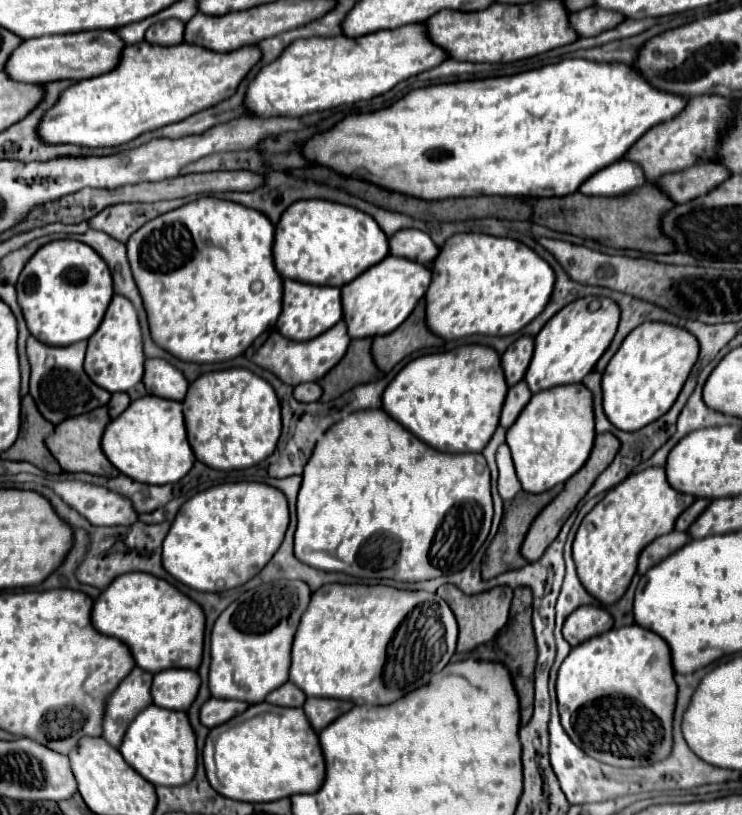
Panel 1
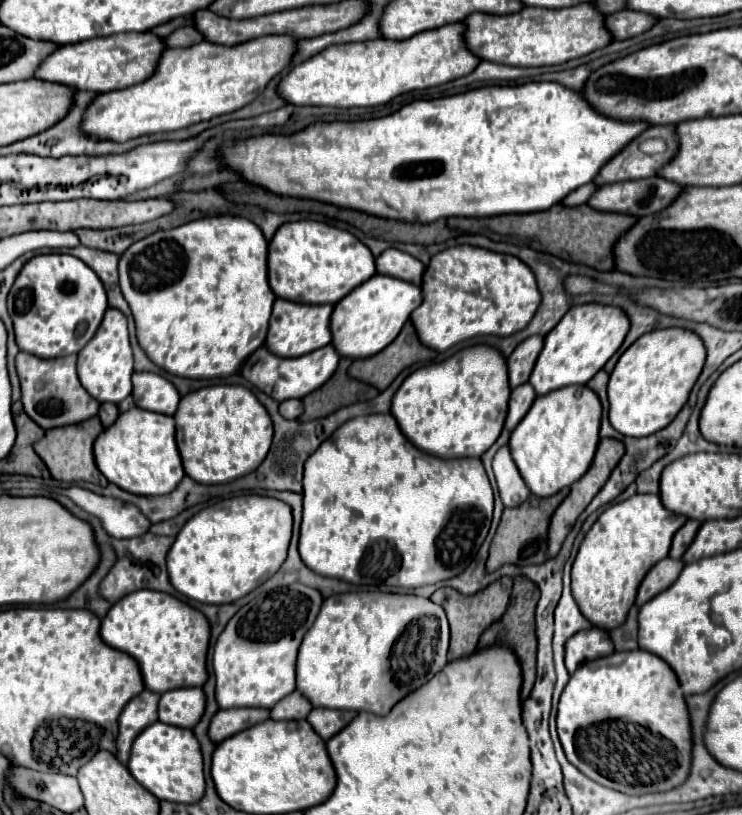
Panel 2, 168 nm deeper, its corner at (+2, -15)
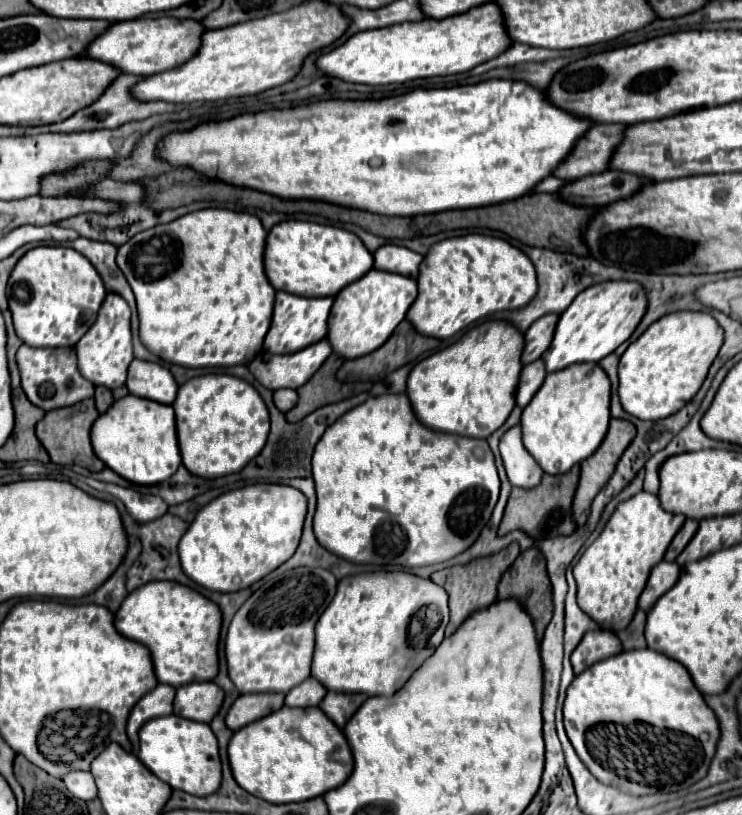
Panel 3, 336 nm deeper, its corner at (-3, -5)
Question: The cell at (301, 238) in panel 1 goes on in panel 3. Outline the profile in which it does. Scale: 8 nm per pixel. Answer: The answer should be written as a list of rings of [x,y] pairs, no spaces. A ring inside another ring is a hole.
[[[288,220],[276,224],[266,238],[264,270],[274,290],[284,290],[300,296],[336,296],[344,286],[362,278],[372,270],[372,254],[360,238],[348,230],[322,226],[314,222]]]

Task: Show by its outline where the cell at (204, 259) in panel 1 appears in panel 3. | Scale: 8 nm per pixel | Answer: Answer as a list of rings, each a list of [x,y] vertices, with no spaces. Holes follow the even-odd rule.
[[[206,208],[144,230],[120,246],[116,262],[138,302],[140,342],[162,360],[186,368],[248,364],[262,350],[276,292],[264,274],[264,242],[266,230],[258,216]]]

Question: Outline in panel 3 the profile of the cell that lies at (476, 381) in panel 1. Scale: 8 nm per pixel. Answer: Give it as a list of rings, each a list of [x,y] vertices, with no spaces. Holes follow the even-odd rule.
[[[486,320],[478,324],[476,328],[468,330],[458,342],[452,346],[424,358],[418,362],[410,376],[408,376],[408,388],[406,394],[412,402],[412,408],[418,416],[418,420],[438,432],[448,432],[448,434],[460,434],[460,436],[470,436],[470,438],[488,438],[494,430],[498,430],[506,418],[510,416],[512,408],[516,406],[516,388],[518,388],[518,378],[522,370],[520,354],[524,350],[524,334],[516,332],[516,326],[510,326],[506,320]]]

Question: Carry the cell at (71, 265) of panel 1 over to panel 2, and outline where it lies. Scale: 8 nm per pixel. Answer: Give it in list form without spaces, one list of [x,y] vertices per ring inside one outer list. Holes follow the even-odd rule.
[[[47,254],[35,256],[23,266],[9,292],[7,306],[19,348],[39,358],[59,358],[77,354],[93,338],[107,310],[107,294],[99,276],[79,258]]]

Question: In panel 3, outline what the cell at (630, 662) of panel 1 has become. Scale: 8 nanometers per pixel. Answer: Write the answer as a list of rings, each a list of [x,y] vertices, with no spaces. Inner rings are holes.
[[[650,648],[616,654],[578,674],[566,692],[564,728],[578,758],[592,776],[632,796],[690,788],[708,774],[708,766],[716,754],[716,742],[720,740],[718,718],[694,686],[688,670],[680,662]]]

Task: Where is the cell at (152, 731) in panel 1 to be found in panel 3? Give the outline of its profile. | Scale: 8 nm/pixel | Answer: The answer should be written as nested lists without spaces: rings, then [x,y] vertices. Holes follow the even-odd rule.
[[[174,714],[146,722],[140,730],[138,758],[160,780],[164,780],[176,790],[184,790],[194,796],[210,796],[220,788],[222,782],[218,740],[212,728],[202,722],[192,722]]]

